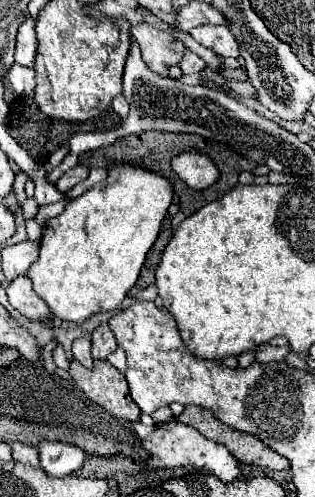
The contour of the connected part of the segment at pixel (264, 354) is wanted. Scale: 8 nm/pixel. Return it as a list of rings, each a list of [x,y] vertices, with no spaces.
[[[261,346],[255,352],[257,362],[279,362],[287,356],[287,346]]]

